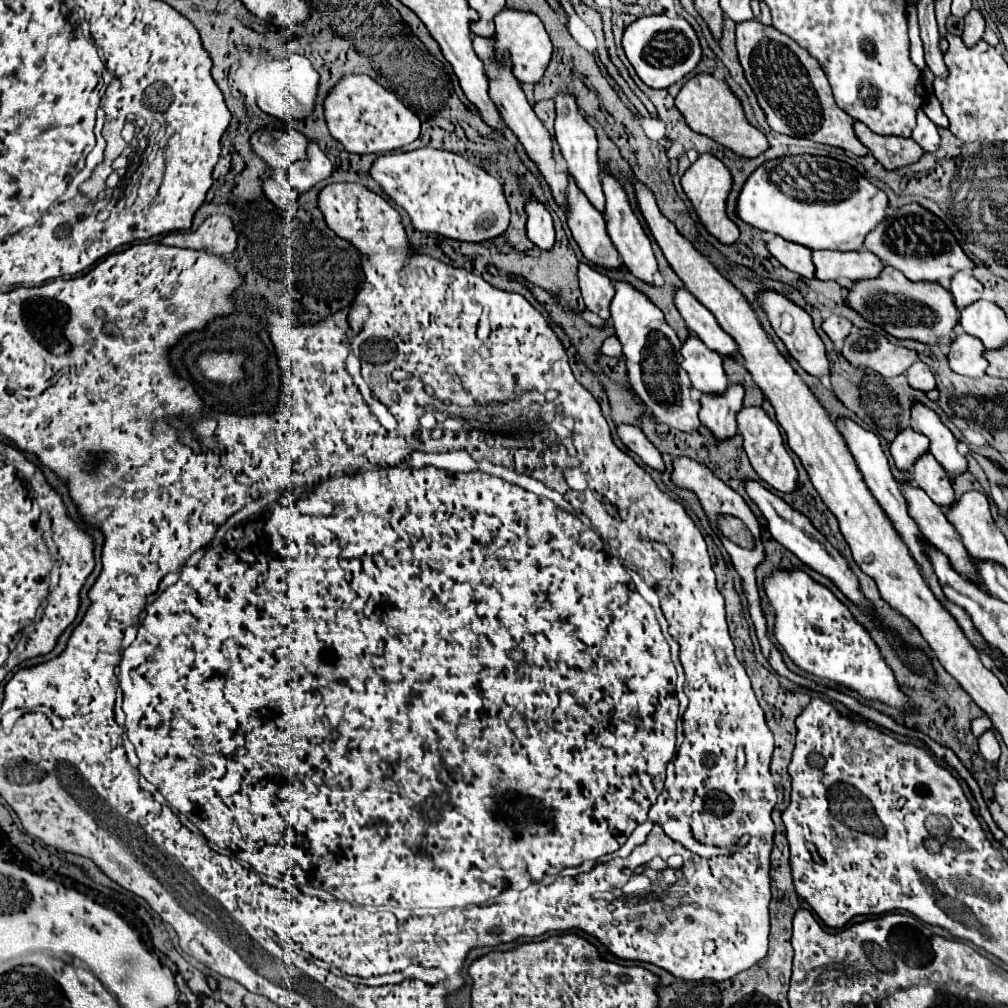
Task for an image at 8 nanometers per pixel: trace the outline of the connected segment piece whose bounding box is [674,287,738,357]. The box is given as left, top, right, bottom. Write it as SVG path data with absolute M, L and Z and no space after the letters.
M680 287L680 289L674 291L674 305L680 311L680 315L684 317L688 329L692 333L696 333L702 339L702 343L706 343L710 349L718 351L720 355L738 357L738 349L736 349L734 339L722 331L722 327L718 325L718 321L714 319L714 315L710 315L692 297L692 293L688 289Z

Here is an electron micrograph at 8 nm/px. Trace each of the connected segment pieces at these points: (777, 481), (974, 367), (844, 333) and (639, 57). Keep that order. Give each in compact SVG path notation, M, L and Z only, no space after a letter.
M742 407L738 411L736 421L738 421L738 433L744 437L744 451L752 467L760 475L760 479L778 491L784 491L784 493L794 491L798 473L792 463L792 457L786 453L782 445L782 435L778 431L778 425L768 417L768 413L762 407Z
M956 329L956 337L948 347L950 369L966 377L984 377L986 365L988 365L986 357L982 357L984 351L986 349L982 341L978 341L976 337L970 337L962 329Z
M832 315L828 319L824 319L822 323L822 329L826 331L826 335L836 343L840 345L848 335L850 335L850 329L852 329L852 321L848 321L846 317L840 317L840 315Z
M648 15L630 23L622 37L622 47L628 55L628 61L636 69L638 77L652 89L666 89L678 83L702 61L702 47L692 25L680 17L668 15Z

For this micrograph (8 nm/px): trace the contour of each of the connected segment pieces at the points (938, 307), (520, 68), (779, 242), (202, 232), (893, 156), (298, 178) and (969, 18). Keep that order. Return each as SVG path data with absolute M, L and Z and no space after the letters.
M886 265L884 273L876 279L858 281L846 297L848 305L854 307L868 321L884 327L898 339L918 339L930 345L950 345L954 327L958 325L958 309L948 289L928 281L908 281L900 271Z
M502 9L496 17L496 51L502 55L504 51L510 51L512 57L512 71L518 81L524 83L538 83L544 75L544 69L550 63L552 55L552 41L550 35L546 33L540 17L536 13L526 13L518 9Z
M762 233L762 239L768 245L768 251L790 271L798 273L800 277L814 279L814 261L810 261L812 249L806 249L804 245L786 241L778 237L776 233Z
M212 215L198 227L198 231L164 235L162 243L224 255L236 249L236 231L232 229L232 221L226 215Z
M854 121L854 133L886 169L910 165L924 155L924 149L912 137L880 137L860 121Z
M310 139L308 141L308 157L302 159L302 161L296 161L290 171L288 171L288 177L290 177L290 183L300 191L308 191L310 187L314 187L318 181L326 179L330 173L332 173L332 163L330 159L324 155L324 151L320 149L318 141Z
M972 9L966 17L964 17L964 33L962 33L962 41L972 47L974 43L978 43L984 35L986 29L986 21L982 17L982 13L978 9Z

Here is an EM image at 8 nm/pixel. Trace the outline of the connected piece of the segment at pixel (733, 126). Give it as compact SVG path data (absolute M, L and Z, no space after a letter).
M698 73L694 75L678 93L676 107L682 111L686 123L696 131L702 133L720 145L732 149L740 157L758 157L762 155L770 145L762 131L758 131L754 125L748 123L740 99L732 93L728 83L722 79L714 79L710 73Z

